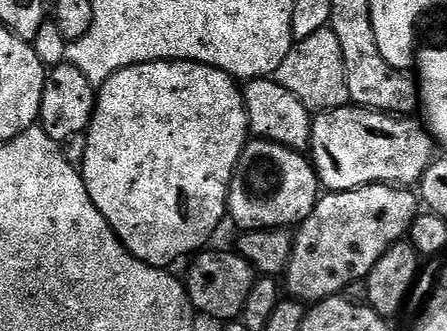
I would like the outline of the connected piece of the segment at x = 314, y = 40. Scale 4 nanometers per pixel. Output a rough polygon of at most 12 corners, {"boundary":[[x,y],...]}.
{"boundary":[[329,28],[297,39],[276,81],[311,112],[351,105]]}

